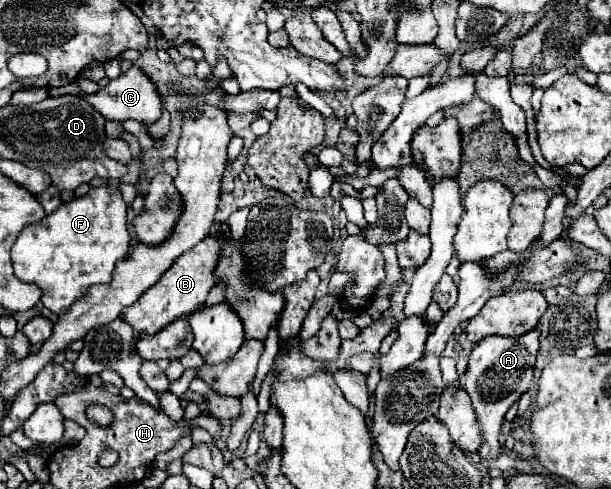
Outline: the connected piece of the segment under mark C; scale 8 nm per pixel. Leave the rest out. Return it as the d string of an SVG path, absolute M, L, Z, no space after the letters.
M132 65L126 73L122 73L120 77L112 79L104 89L100 89L96 95L84 94L77 85L77 82L68 83L61 87L51 87L48 89L48 96L58 97L66 94L80 96L90 105L94 105L106 119L112 119L112 121L126 121L126 119L134 119L134 121L140 121L144 125L150 125L150 123L156 123L160 119L160 93L156 89L156 85L150 81L150 77L136 65Z

